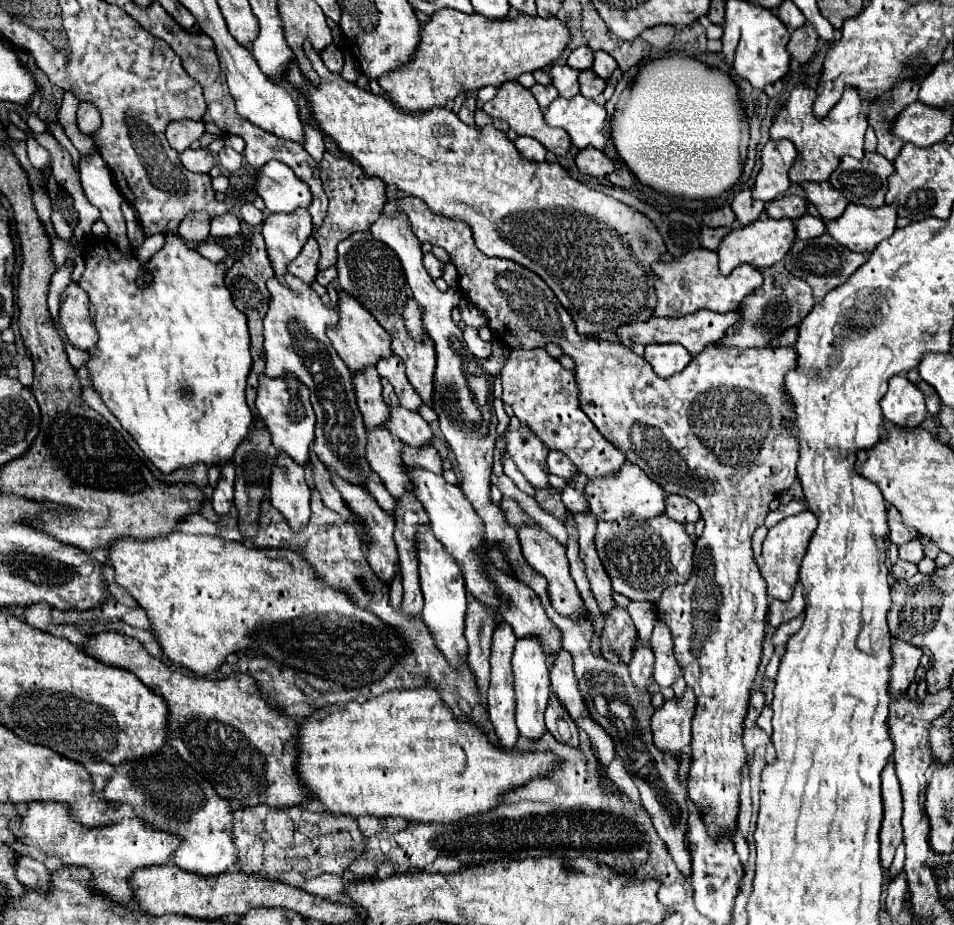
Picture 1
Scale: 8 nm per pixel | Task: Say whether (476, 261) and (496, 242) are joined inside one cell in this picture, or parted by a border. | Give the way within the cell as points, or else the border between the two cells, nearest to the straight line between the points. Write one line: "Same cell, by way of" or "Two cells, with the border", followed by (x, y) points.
Two cells, with the border (424, 202), (434, 212), (467, 222), (471, 226), (478, 250), (481, 250), (486, 256), (513, 260), (529, 268), (532, 272), (539, 274), (556, 295)

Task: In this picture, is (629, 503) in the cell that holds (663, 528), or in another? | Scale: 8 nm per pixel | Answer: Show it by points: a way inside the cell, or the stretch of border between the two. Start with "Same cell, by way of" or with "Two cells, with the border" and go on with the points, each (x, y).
Two cells, with the border (597, 519), (607, 521), (614, 521), (619, 519), (649, 520), (655, 519), (655, 517), (664, 515), (665, 513)

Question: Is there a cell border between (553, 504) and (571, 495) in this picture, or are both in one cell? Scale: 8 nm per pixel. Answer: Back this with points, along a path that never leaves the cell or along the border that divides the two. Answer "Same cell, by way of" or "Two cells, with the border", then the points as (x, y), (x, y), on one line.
Two cells, with the border (560, 496), (562, 502), (564, 503), (564, 506), (567, 508), (567, 511), (569, 511), (570, 516)

